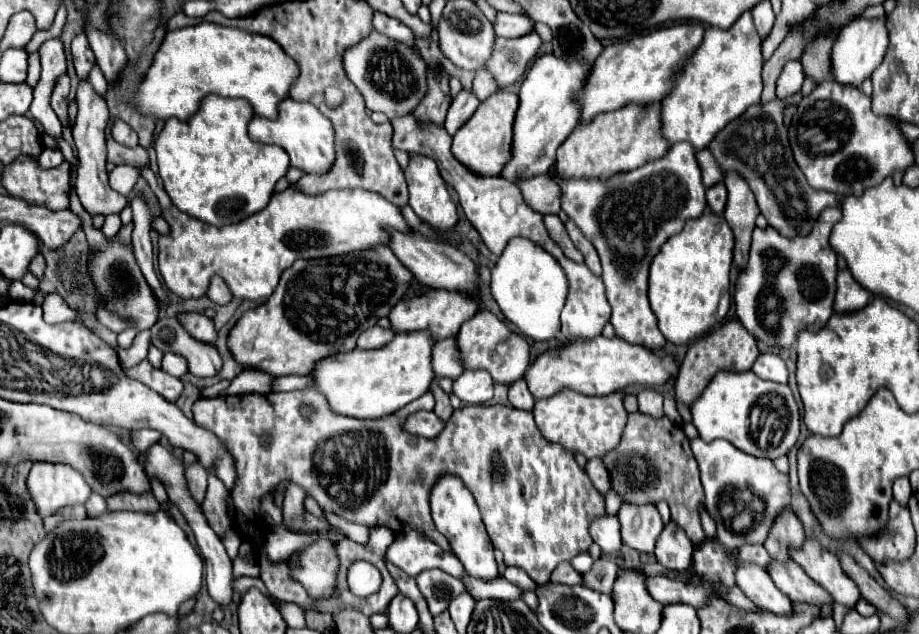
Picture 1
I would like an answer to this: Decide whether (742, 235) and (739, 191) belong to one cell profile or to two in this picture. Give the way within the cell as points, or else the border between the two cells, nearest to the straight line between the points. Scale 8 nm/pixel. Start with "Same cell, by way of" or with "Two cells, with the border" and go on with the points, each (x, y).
Same cell, by way of (732, 205)

